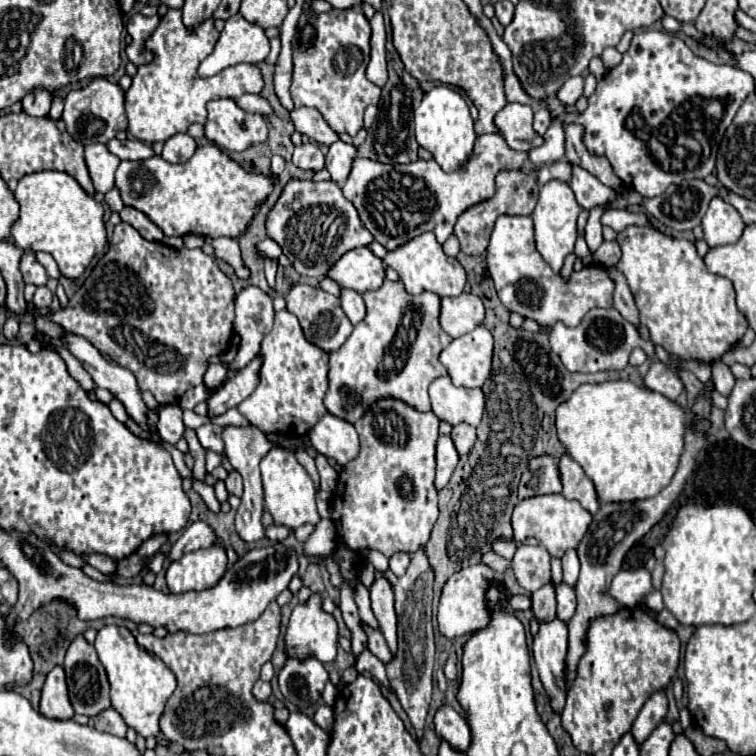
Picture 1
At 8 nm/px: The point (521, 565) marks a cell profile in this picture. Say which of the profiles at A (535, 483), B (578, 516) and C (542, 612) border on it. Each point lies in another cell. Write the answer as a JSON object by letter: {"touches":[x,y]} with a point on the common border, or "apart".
{"A":"apart","B":{"touches":[546,549]},"C":{"touches":[542,585]}}

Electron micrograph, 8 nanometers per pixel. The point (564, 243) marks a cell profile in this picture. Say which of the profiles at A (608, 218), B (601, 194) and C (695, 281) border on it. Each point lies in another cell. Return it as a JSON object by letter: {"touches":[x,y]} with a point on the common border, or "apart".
{"A":"apart","B":{"touches":[574,196]},"C":"apart"}

